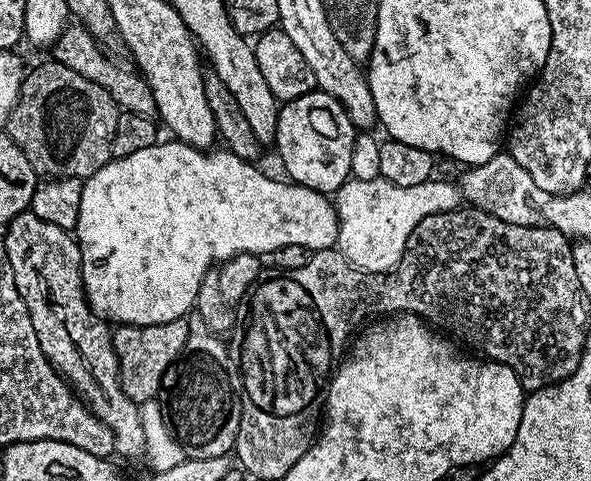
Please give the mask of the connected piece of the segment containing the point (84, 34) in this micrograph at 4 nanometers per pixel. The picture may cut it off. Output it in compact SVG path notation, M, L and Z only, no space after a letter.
M72 17L68 19L65 28L62 30L56 42L50 46L49 53L52 61L63 66L68 66L71 70L81 74L83 78L88 78L94 87L105 90L110 98L108 99L124 111L141 114L142 117L156 121L158 119L157 106L153 98L152 89L148 86L144 77L133 71L125 70L113 63L103 59L104 53L98 44L86 30L84 24L79 19Z

